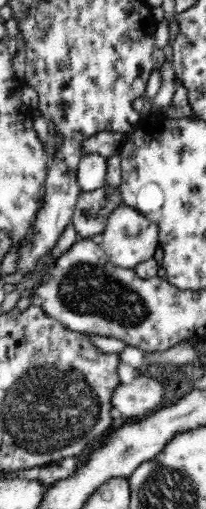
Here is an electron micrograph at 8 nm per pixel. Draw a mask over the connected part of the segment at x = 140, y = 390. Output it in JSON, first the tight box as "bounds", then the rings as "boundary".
{"bounds":[110,374,163,417],"boundary":[[[139,374],[131,382],[119,383],[110,396],[112,408],[127,417],[151,414],[161,404],[163,386],[159,381]]]}

